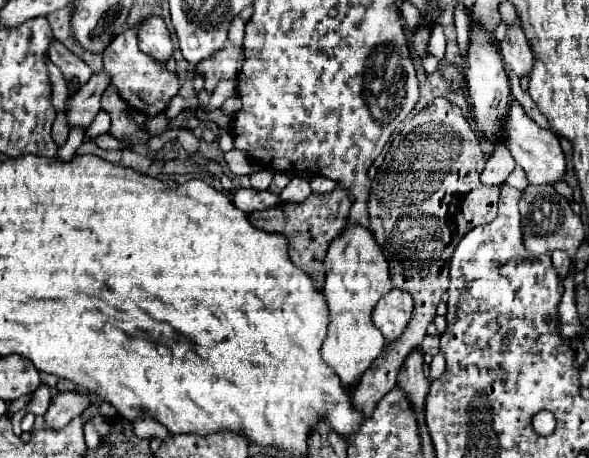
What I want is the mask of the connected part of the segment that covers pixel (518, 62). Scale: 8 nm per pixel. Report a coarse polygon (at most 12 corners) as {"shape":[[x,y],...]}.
{"shape":[[519,22],[499,44],[507,68],[531,70],[533,52]]}

